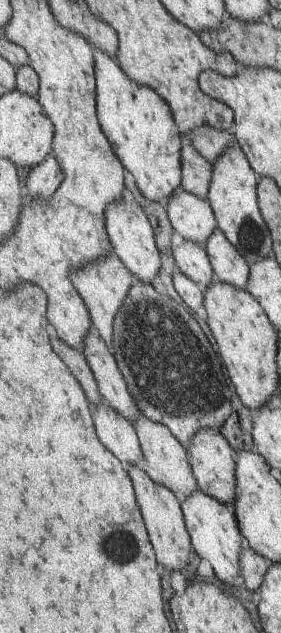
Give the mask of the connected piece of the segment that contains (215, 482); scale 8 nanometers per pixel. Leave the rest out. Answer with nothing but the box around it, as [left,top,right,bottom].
[187,428,237,505]

